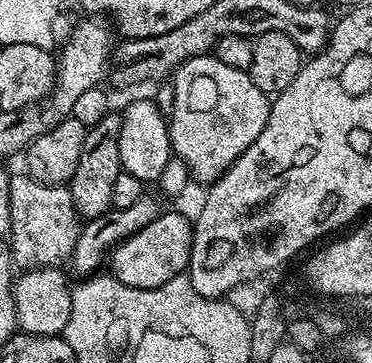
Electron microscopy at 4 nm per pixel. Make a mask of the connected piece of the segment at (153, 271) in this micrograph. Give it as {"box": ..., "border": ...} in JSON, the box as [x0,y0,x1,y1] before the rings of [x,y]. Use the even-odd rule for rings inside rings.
{"box":[108,211,194,288],"border":[[[163,211],[144,230],[133,232],[118,244],[108,257],[108,268],[124,286],[133,288],[159,288],[172,278],[183,275],[189,269],[192,254],[194,225],[178,212]]]}

